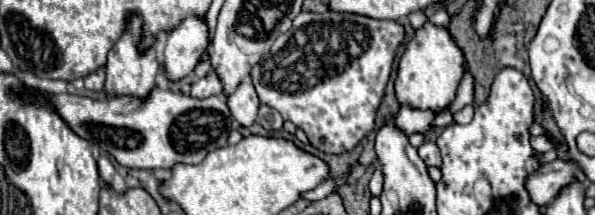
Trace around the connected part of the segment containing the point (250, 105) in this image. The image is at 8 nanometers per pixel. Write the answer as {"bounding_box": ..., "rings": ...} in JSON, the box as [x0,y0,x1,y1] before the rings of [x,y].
{"bounding_box":[228,76,260,126],"rings":[[[246,76],[240,82],[240,86],[228,96],[228,108],[240,126],[252,126],[258,116],[258,106],[260,106],[258,94],[252,86],[250,76]]]}

